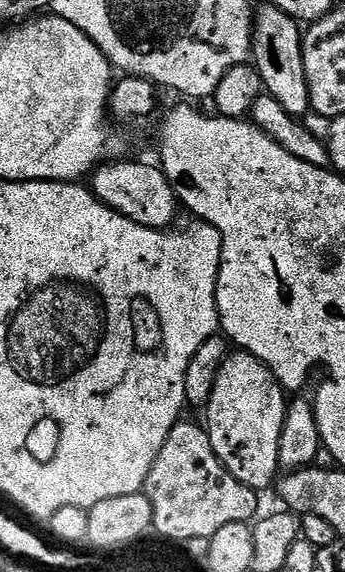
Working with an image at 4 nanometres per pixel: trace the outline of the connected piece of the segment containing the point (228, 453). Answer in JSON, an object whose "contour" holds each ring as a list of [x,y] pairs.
{"contour":[[[241,351],[231,352],[220,367],[220,375],[216,375],[216,387],[212,387],[212,399],[204,407],[206,434],[212,439],[212,447],[224,463],[226,470],[244,487],[252,487],[255,491],[263,491],[275,484],[279,476],[278,456],[280,455],[280,431],[284,431],[284,415],[288,404],[287,394],[282,385],[272,375],[272,371],[256,355]]]}

